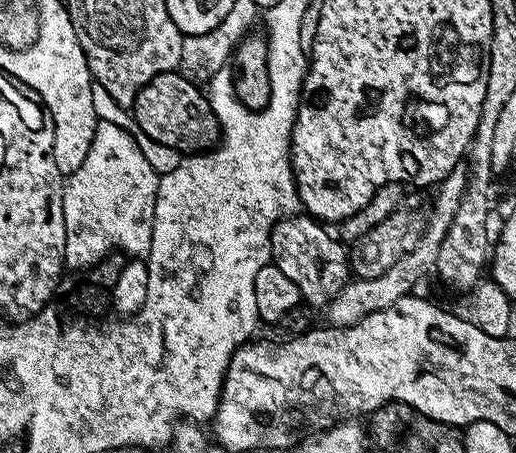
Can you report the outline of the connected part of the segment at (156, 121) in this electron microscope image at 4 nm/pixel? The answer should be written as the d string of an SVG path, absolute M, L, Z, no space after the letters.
M181 72L161 74L153 78L136 96L132 113L136 124L152 136L152 140L160 140L160 144L168 144L168 148L176 148L183 152L205 152L219 141L218 121L210 107L209 97L197 82L191 82Z

